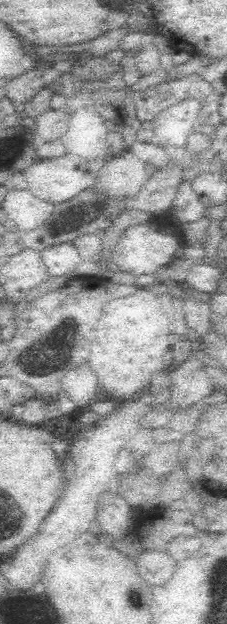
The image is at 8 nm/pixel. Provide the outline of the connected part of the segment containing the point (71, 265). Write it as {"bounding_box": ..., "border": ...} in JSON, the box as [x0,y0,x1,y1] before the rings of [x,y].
{"bounding_box":[42,242,83,277],"border":[[[73,242],[58,243],[44,249],[42,258],[50,271],[50,275],[57,277],[78,271],[83,260]]]}

